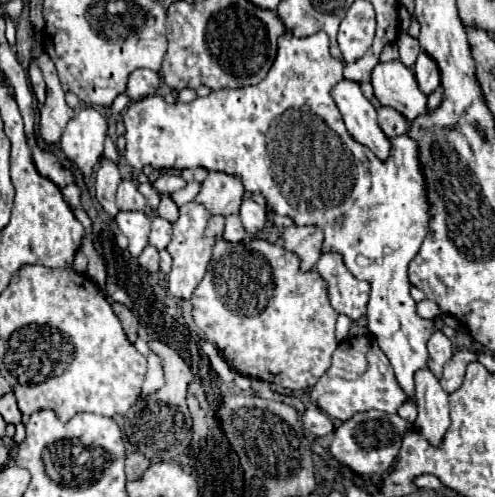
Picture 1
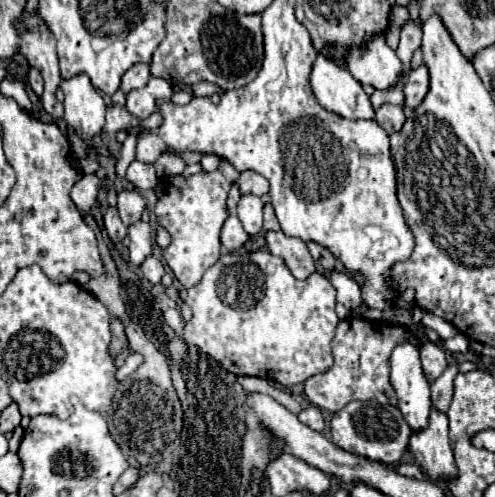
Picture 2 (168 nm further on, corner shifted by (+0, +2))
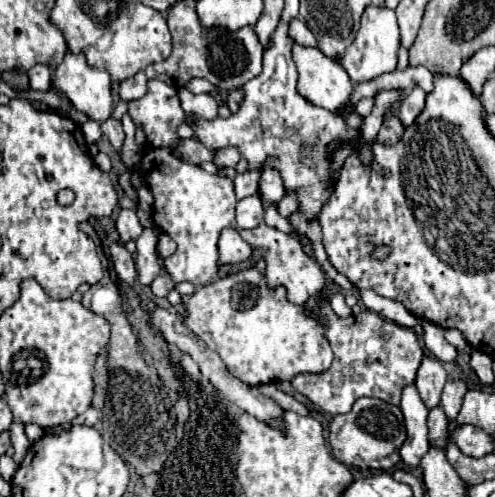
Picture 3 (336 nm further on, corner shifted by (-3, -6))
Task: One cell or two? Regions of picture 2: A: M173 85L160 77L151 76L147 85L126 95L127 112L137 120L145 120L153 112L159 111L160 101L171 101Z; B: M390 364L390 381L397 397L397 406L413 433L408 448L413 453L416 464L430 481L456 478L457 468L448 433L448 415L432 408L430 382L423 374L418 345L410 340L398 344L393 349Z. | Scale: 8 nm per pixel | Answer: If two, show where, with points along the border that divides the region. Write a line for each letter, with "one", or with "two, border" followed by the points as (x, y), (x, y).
A: one
B: two, border (432, 408), (429, 411), (425, 427), (413, 434)

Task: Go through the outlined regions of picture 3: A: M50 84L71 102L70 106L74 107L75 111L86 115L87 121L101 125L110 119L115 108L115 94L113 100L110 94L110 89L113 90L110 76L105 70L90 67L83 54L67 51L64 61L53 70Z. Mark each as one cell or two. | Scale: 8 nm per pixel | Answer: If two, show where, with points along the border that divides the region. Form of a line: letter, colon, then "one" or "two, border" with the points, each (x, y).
A: one

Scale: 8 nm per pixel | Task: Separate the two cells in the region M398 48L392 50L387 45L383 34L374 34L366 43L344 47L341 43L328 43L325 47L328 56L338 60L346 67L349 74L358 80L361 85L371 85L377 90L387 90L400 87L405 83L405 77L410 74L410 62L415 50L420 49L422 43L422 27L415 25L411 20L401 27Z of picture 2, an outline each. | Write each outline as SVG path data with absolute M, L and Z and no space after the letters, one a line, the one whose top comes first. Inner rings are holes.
M411 20L401 27L400 40L396 48L397 57L401 60L402 74L406 77L412 70L410 62L415 50L420 49L422 43L422 27L415 25Z
M374 34L362 45L344 47L341 43L328 43L325 49L328 56L341 62L361 85L371 85L377 90L387 90L404 85L405 77L402 74L402 64L396 50L392 50L385 41L383 34Z

